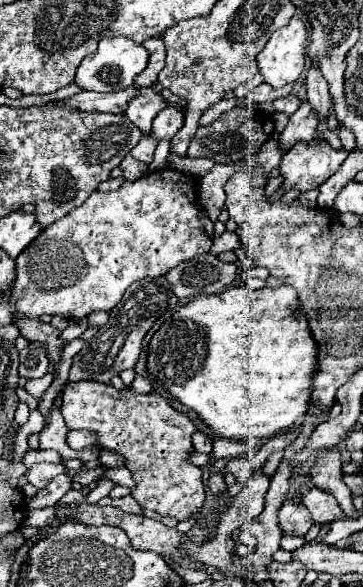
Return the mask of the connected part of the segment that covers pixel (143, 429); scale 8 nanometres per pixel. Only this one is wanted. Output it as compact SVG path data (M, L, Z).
M87 380L67 382L61 412L67 428L97 432L99 448L115 450L125 458L125 466L137 482L131 496L139 506L177 520L185 520L201 510L205 500L201 468L187 462L187 454L193 450L191 434L195 432L195 424L163 396L155 392L137 394L133 388L117 390Z

